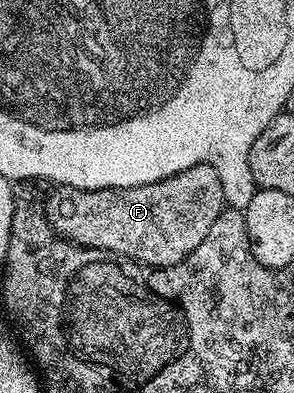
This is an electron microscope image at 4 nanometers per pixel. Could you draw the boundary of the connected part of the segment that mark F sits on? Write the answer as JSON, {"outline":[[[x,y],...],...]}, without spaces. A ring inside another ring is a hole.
{"outline":[[[205,163],[141,187],[111,187],[87,191],[57,186],[52,192],[47,192],[44,201],[44,212],[50,225],[64,239],[77,243],[79,247],[93,247],[115,255],[125,255],[127,259],[133,259],[135,263],[142,263],[146,267],[178,265],[178,261],[194,253],[194,249],[198,249],[198,245],[202,245],[202,241],[213,234],[217,226],[216,218],[223,211],[226,211],[226,204],[222,181],[216,170]]]}

